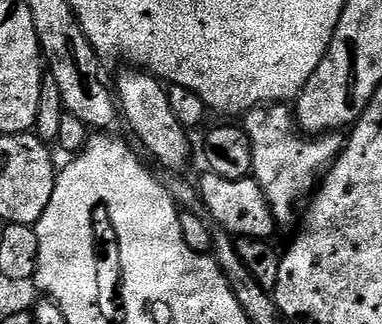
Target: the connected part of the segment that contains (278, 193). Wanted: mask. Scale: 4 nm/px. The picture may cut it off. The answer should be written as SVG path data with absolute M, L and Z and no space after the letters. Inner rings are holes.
M287 105L254 107L241 119L241 126L251 138L251 148L255 151L253 178L263 187L276 224L279 225L294 221L295 206L312 194L321 176L345 146L344 136L339 133L324 133L308 138L297 122L296 112L289 108Z

